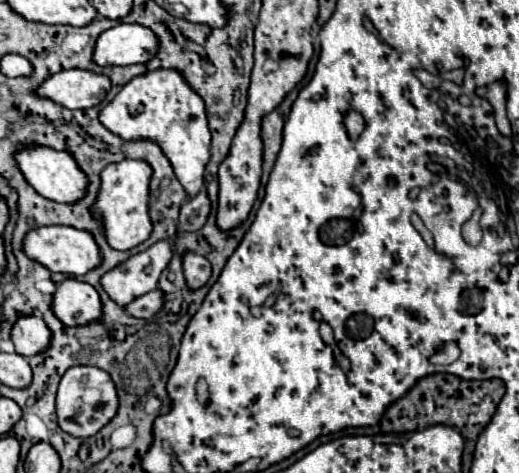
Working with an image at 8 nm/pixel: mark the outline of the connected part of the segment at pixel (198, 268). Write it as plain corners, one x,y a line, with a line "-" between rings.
187,252
183,256
183,273
187,277
187,285
189,289
199,289
203,287
209,277
211,277
211,265
207,263
205,257
193,252

